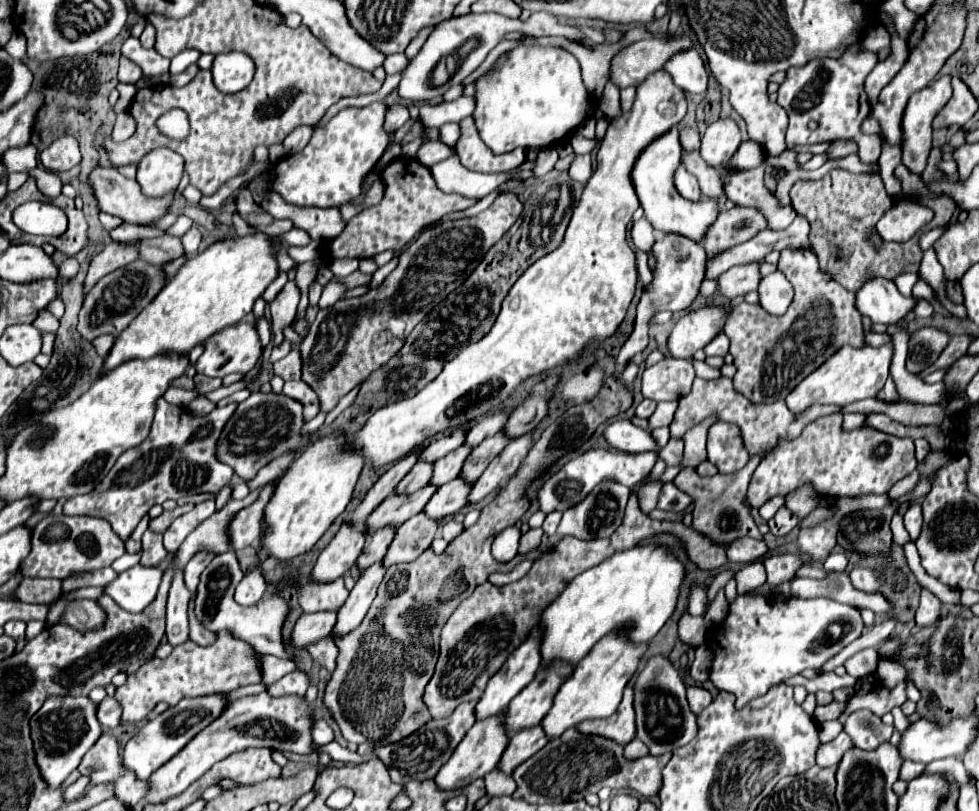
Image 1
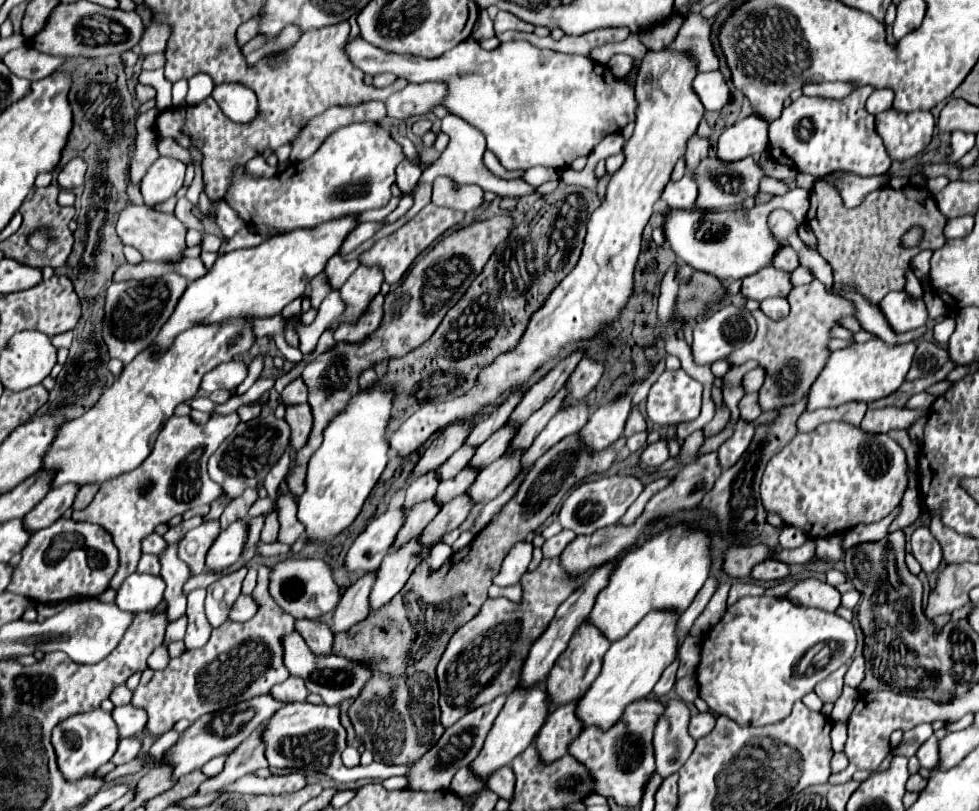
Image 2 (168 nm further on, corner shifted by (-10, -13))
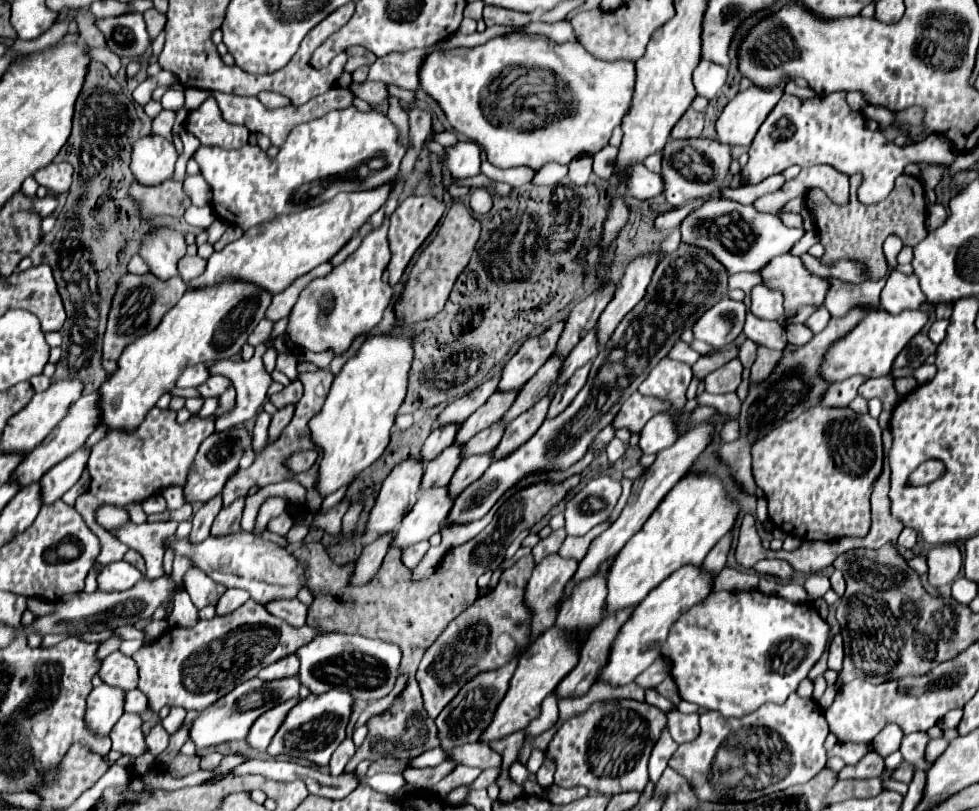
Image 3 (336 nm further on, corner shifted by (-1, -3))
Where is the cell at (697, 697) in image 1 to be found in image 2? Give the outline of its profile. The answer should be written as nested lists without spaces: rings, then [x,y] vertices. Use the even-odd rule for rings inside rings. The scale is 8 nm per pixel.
[[[705,712],[705,714],[695,714],[689,722],[689,732],[691,732],[691,738],[699,740],[703,736],[707,736],[715,726],[715,716],[711,712]]]

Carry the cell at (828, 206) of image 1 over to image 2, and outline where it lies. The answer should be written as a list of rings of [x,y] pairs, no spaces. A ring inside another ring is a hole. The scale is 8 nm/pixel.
[[[817,180],[815,186],[811,188],[811,208],[807,212],[807,224],[813,228],[817,240],[819,240],[819,254],[831,264],[833,268],[833,278],[835,278],[835,288],[837,290],[857,290],[861,292],[865,298],[869,298],[871,302],[879,302],[883,300],[883,296],[891,290],[903,290],[905,288],[905,268],[909,268],[909,262],[915,254],[921,252],[921,248],[925,250],[937,250],[941,248],[947,240],[943,236],[943,228],[945,228],[947,218],[939,212],[933,194],[927,188],[915,188],[913,184],[907,184],[899,190],[887,186],[881,190],[873,190],[859,208],[847,210],[843,206],[843,200],[839,196],[839,192],[829,186],[823,184],[823,180]],[[911,228],[923,228],[923,240],[921,244],[917,244],[915,248],[903,248],[901,246],[901,236],[903,232],[911,230]]]

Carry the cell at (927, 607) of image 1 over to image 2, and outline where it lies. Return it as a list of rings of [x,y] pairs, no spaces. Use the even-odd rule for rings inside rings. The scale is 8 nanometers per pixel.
[[[919,526],[911,536],[911,552],[915,560],[923,566],[925,574],[937,572],[941,566],[941,544],[933,538],[927,526]]]

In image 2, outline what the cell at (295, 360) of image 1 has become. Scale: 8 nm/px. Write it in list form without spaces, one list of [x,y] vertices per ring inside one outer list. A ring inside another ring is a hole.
[[[295,378],[293,382],[289,382],[289,384],[285,386],[285,390],[281,392],[281,402],[283,402],[285,406],[307,402],[307,386],[303,384],[301,378]]]

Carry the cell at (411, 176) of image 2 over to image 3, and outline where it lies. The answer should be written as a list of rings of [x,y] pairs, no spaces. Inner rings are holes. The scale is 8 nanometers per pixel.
[[[389,198],[386,202],[382,228],[370,232],[356,252],[352,252],[340,266],[336,266],[328,276],[312,280],[300,294],[298,302],[290,312],[288,334],[292,344],[302,350],[322,352],[332,348],[336,354],[346,350],[358,334],[368,334],[382,318],[384,308],[392,298],[390,284],[382,282],[382,272],[390,260],[387,232],[389,219],[397,208],[399,200]]]

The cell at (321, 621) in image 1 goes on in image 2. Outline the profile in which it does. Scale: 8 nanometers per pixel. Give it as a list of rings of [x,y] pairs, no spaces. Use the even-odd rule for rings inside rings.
[[[375,572],[363,574],[357,578],[345,592],[343,600],[339,600],[339,606],[335,608],[333,614],[333,634],[337,632],[347,632],[351,626],[367,618],[369,614],[369,594],[375,584]]]

